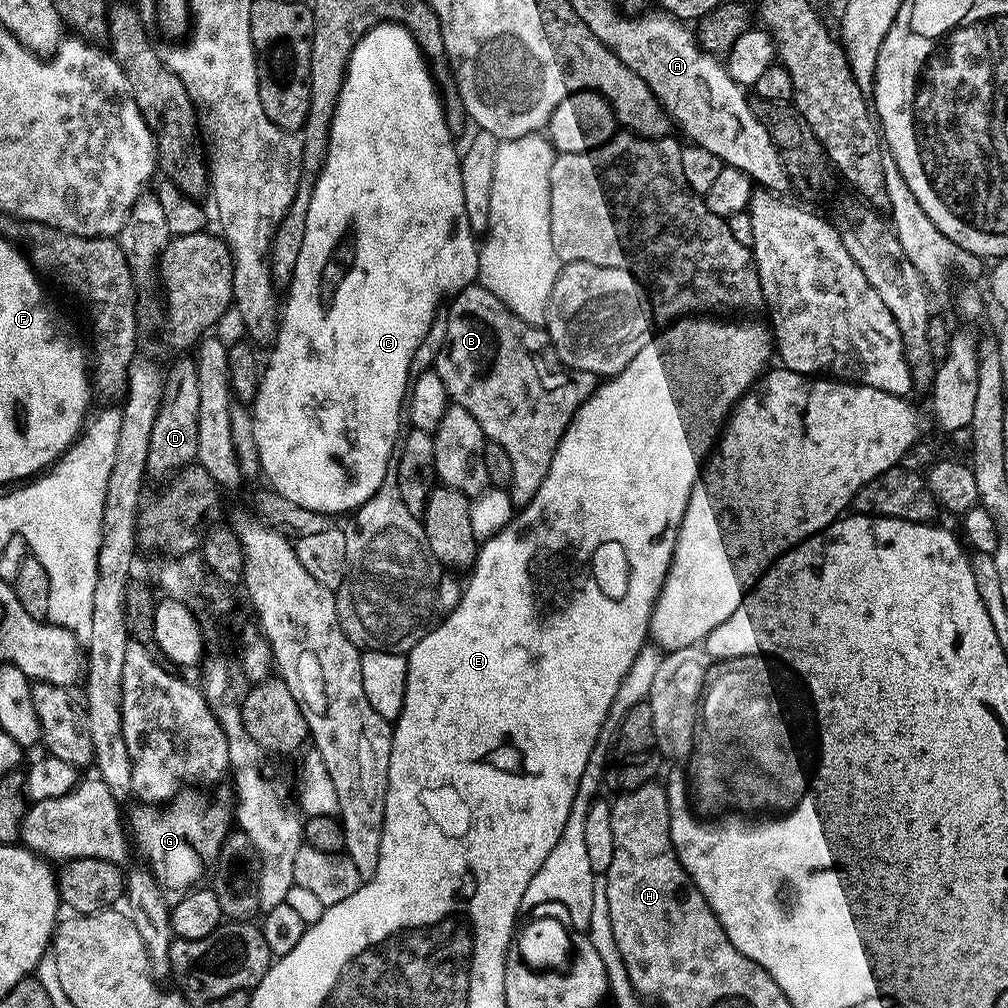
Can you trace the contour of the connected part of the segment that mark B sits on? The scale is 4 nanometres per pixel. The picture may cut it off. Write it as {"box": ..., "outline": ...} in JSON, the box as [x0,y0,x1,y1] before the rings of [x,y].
{"box":[434,286,598,506],"outline":[[[472,286],[463,294],[457,295],[453,300],[456,301],[453,302],[452,309],[447,309],[446,312],[446,338],[442,342],[442,346],[436,355],[434,365],[435,372],[441,376],[451,403],[461,404],[466,410],[470,410],[470,414],[474,414],[478,426],[484,431],[485,437],[494,442],[498,442],[498,446],[502,446],[502,450],[506,450],[506,454],[510,458],[510,463],[514,465],[512,485],[506,490],[508,495],[512,498],[513,505],[523,506],[529,504],[534,498],[538,486],[542,486],[542,478],[546,478],[546,470],[550,470],[550,462],[558,450],[558,442],[563,438],[565,430],[570,426],[573,415],[579,410],[581,404],[586,403],[586,401],[596,393],[598,377],[592,372],[583,372],[582,370],[569,368],[567,364],[563,364],[559,354],[556,352],[556,347],[554,347],[551,340],[548,339],[547,331],[545,331],[543,327],[526,322],[521,316],[510,311],[510,309],[500,301],[499,295],[497,295],[493,289],[483,286]]]}

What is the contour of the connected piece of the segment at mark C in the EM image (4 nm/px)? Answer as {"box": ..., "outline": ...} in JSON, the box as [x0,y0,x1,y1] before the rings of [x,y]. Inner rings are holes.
{"box":[250,22,480,510],"outline":[[[385,22],[385,23],[382,23],[382,24],[376,24],[376,25],[375,25],[375,26],[374,26],[374,27],[373,27],[373,28],[372,28],[372,29],[371,29],[371,30],[369,30],[369,32],[366,32],[366,33],[364,33],[364,35],[363,35],[363,36],[361,36],[361,37],[360,37],[360,39],[359,39],[359,40],[357,40],[357,41],[356,41],[356,44],[355,44],[355,46],[354,46],[354,47],[352,47],[352,53],[351,53],[351,54],[350,54],[350,58],[349,58],[349,59],[348,59],[348,67],[347,67],[347,68],[345,68],[345,69],[344,69],[344,81],[343,81],[343,82],[342,82],[342,84],[341,84],[341,86],[340,86],[340,96],[341,96],[341,97],[344,97],[344,99],[345,99],[345,98],[346,98],[346,96],[348,96],[348,100],[344,100],[344,99],[341,99],[341,100],[340,100],[340,101],[339,101],[339,103],[337,103],[337,104],[336,104],[336,106],[335,106],[335,108],[334,108],[334,109],[333,109],[333,111],[332,111],[332,117],[333,117],[333,119],[336,119],[336,120],[337,120],[337,121],[338,121],[338,120],[340,120],[340,121],[342,121],[342,122],[344,122],[344,121],[345,121],[345,122],[346,122],[346,123],[347,123],[347,124],[346,124],[346,126],[347,126],[347,130],[346,130],[346,132],[340,132],[340,133],[338,133],[338,134],[337,134],[337,136],[336,136],[336,143],[334,143],[334,144],[332,144],[332,145],[330,145],[330,146],[329,146],[329,148],[328,148],[328,153],[326,153],[326,154],[325,154],[325,156],[324,156],[324,165],[322,165],[322,166],[321,166],[321,168],[320,168],[320,177],[318,177],[318,178],[317,178],[317,180],[316,180],[316,185],[314,185],[314,186],[313,186],[313,188],[312,188],[312,197],[310,197],[310,198],[309,198],[309,200],[308,200],[308,213],[306,213],[306,214],[305,214],[305,216],[304,216],[304,237],[302,237],[302,238],[301,238],[301,240],[300,240],[300,244],[299,244],[299,243],[298,243],[298,247],[297,247],[297,248],[296,248],[296,265],[295,265],[295,266],[294,266],[294,270],[293,270],[293,271],[292,271],[292,283],[291,283],[291,284],[289,284],[289,285],[287,285],[287,288],[286,288],[286,292],[288,292],[288,301],[286,301],[286,302],[285,302],[285,304],[284,304],[284,301],[283,301],[283,304],[282,304],[282,315],[281,315],[281,317],[280,317],[280,319],[279,319],[279,321],[278,321],[278,327],[277,327],[277,330],[276,330],[276,339],[275,339],[275,341],[274,341],[274,343],[273,343],[273,344],[272,344],[272,345],[271,345],[271,348],[270,348],[270,351],[272,351],[272,353],[270,353],[270,354],[269,354],[269,356],[268,356],[268,360],[267,360],[267,356],[266,356],[266,363],[265,363],[265,364],[264,364],[264,365],[263,365],[263,368],[262,368],[262,375],[261,375],[261,377],[260,377],[260,389],[259,389],[259,390],[258,390],[258,394],[257,394],[257,395],[256,395],[256,398],[255,398],[255,400],[253,400],[253,401],[252,401],[252,403],[251,403],[251,405],[250,405],[250,411],[251,411],[251,414],[252,414],[252,421],[253,421],[253,422],[254,422],[254,442],[255,442],[255,443],[256,443],[256,445],[257,445],[257,446],[258,446],[258,458],[259,458],[259,459],[260,459],[260,466],[261,466],[261,469],[262,469],[262,472],[263,472],[263,475],[265,475],[265,474],[266,474],[266,475],[268,475],[268,480],[269,480],[269,482],[270,482],[270,483],[272,483],[272,484],[269,484],[269,485],[271,485],[271,487],[272,487],[272,488],[273,488],[273,489],[274,489],[274,490],[275,490],[275,491],[276,491],[276,492],[277,492],[277,493],[278,493],[278,494],[282,494],[282,495],[283,495],[283,496],[287,496],[287,497],[289,497],[289,498],[294,498],[294,499],[295,499],[295,501],[296,501],[296,503],[298,503],[298,504],[307,504],[307,505],[309,505],[309,506],[328,506],[328,505],[324,505],[324,504],[349,504],[349,506],[350,506],[350,507],[349,507],[349,509],[352,509],[352,510],[355,510],[355,509],[358,509],[358,508],[360,508],[360,507],[361,507],[361,506],[362,506],[362,505],[363,505],[363,504],[364,504],[364,503],[366,503],[366,501],[368,501],[368,500],[369,500],[369,499],[370,499],[370,497],[371,497],[371,496],[373,496],[373,494],[375,494],[375,492],[377,492],[377,490],[379,490],[379,488],[380,488],[380,487],[381,487],[381,486],[383,486],[383,484],[384,484],[384,479],[385,479],[385,478],[386,478],[386,470],[387,470],[387,469],[388,469],[388,467],[390,467],[390,461],[391,461],[391,460],[392,460],[392,459],[393,459],[393,456],[394,456],[394,449],[395,449],[395,448],[396,448],[396,447],[397,447],[397,444],[398,444],[398,437],[399,437],[399,436],[400,436],[400,435],[401,435],[401,432],[402,432],[402,427],[401,427],[401,428],[400,428],[400,407],[402,407],[402,409],[403,409],[403,408],[404,408],[404,407],[405,407],[405,404],[406,404],[406,397],[407,397],[407,396],[408,396],[408,395],[409,395],[409,392],[410,392],[410,373],[411,373],[411,372],[412,372],[412,359],[413,359],[413,358],[414,358],[414,350],[418,350],[418,342],[422,342],[422,338],[426,338],[426,330],[430,330],[430,326],[431,326],[431,325],[432,325],[432,320],[433,320],[433,318],[435,318],[435,316],[436,316],[436,315],[438,315],[438,309],[439,309],[439,308],[436,308],[436,307],[438,307],[438,306],[439,306],[439,304],[440,304],[440,299],[442,299],[442,298],[443,298],[443,296],[444,296],[444,295],[446,295],[446,294],[447,294],[447,292],[452,292],[452,293],[451,293],[451,294],[456,294],[456,293],[459,293],[459,292],[460,292],[460,291],[461,291],[461,290],[464,290],[464,289],[467,289],[467,288],[468,288],[468,287],[469,287],[469,285],[471,285],[471,284],[472,284],[472,283],[473,283],[473,281],[475,281],[475,280],[476,280],[476,279],[477,279],[477,277],[479,277],[479,275],[480,275],[480,249],[479,249],[479,247],[478,247],[478,236],[477,236],[477,233],[475,233],[475,232],[473,232],[473,231],[472,231],[472,228],[471,228],[471,226],[470,226],[470,222],[468,222],[468,221],[467,221],[467,216],[466,216],[466,205],[465,205],[465,199],[464,199],[464,197],[463,197],[463,194],[462,194],[462,170],[461,170],[461,169],[460,169],[460,159],[461,159],[461,153],[460,153],[460,152],[459,152],[459,151],[458,151],[458,148],[457,148],[457,150],[456,150],[456,144],[455,144],[455,142],[454,142],[454,141],[452,141],[452,136],[454,136],[454,132],[453,132],[453,129],[451,129],[451,128],[449,128],[449,127],[448,127],[448,119],[447,119],[447,118],[445,118],[445,116],[444,116],[444,102],[443,102],[443,99],[442,99],[442,96],[441,96],[441,93],[440,93],[440,92],[439,92],[439,91],[438,91],[438,81],[437,81],[437,79],[436,79],[436,77],[435,77],[435,76],[433,76],[433,74],[432,74],[432,69],[431,69],[431,67],[430,67],[430,65],[429,65],[429,63],[428,63],[428,61],[427,61],[427,60],[425,60],[425,59],[424,59],[424,51],[422,51],[422,50],[421,50],[421,48],[420,48],[420,47],[419,47],[419,46],[418,46],[418,42],[417,42],[417,41],[416,41],[416,39],[414,39],[414,38],[413,38],[413,36],[412,36],[412,35],[411,35],[411,34],[410,34],[410,30],[409,30],[409,29],[408,29],[408,28],[405,28],[405,27],[404,27],[404,25],[402,25],[402,24],[398,24],[398,23],[395,23],[395,22]]]}

